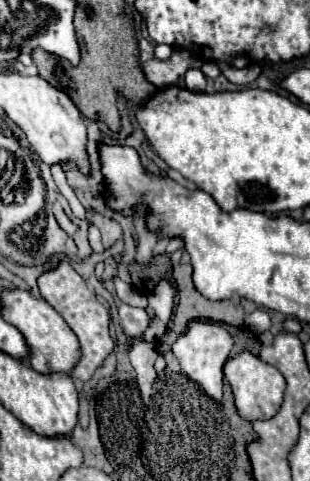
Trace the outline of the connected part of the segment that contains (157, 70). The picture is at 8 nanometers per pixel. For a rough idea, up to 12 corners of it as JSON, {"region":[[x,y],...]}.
{"region":[[173,49],[167,61],[149,59],[141,67],[155,87],[181,85],[189,67],[203,61]]}

